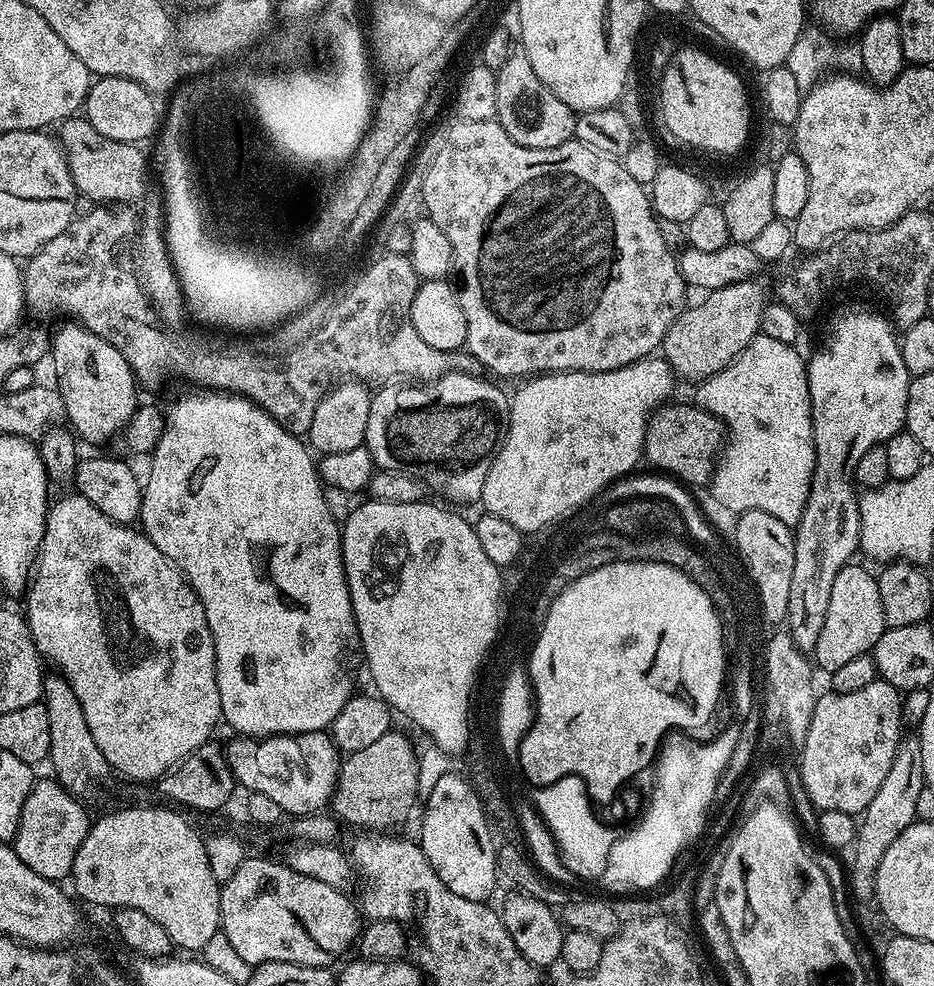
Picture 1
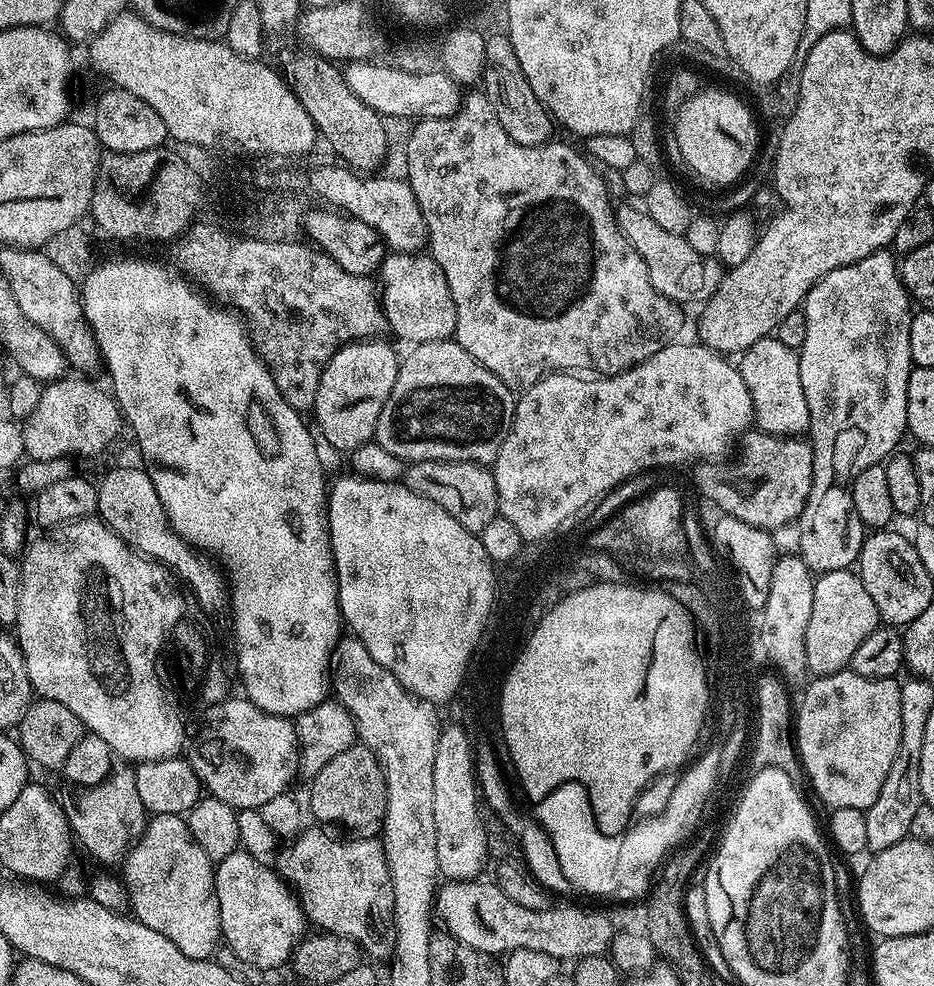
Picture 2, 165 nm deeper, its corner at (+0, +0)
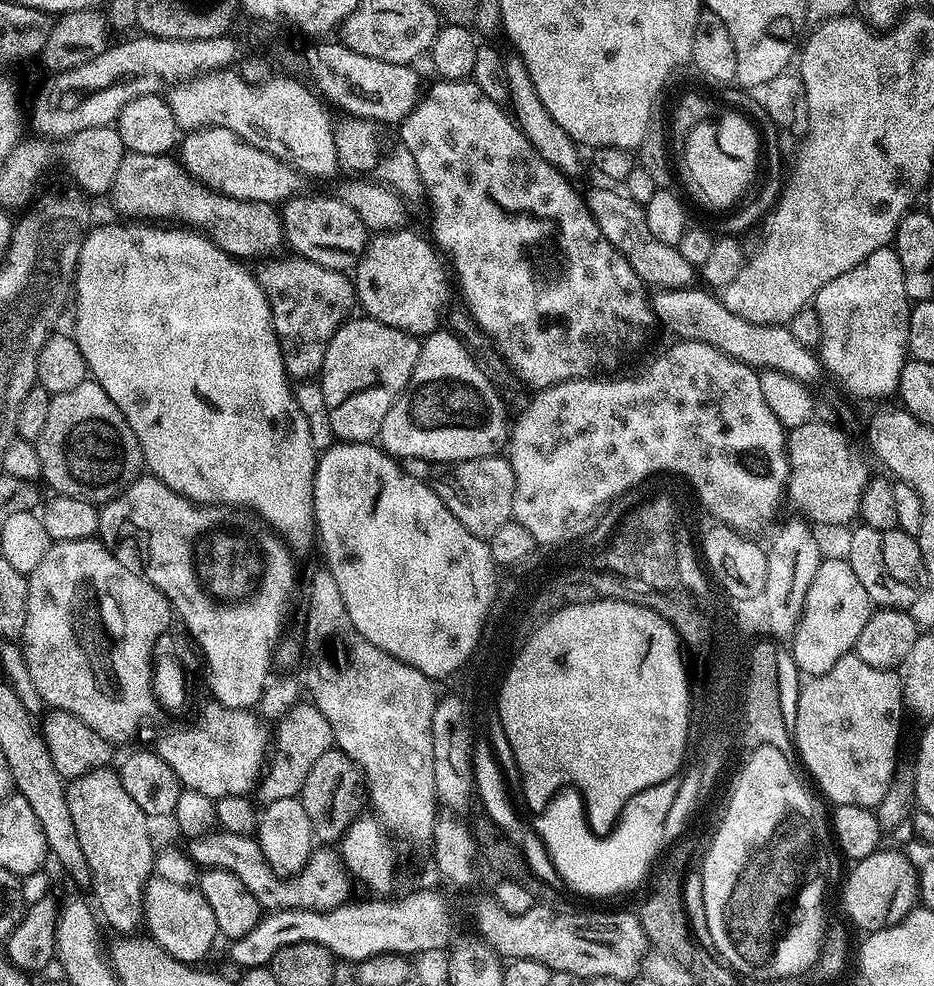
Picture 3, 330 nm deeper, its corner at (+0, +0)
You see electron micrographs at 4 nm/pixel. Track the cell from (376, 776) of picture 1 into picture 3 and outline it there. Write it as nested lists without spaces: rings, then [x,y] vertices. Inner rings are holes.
[[[333,746],[328,749],[326,754],[322,754],[322,758],[318,758],[318,762],[314,762],[310,774],[306,774],[306,782],[302,786],[298,798],[306,810],[306,818],[310,818],[312,823],[313,837],[320,842],[339,841],[346,829],[361,815],[362,809],[360,807],[366,804],[366,785],[360,775],[360,767],[347,754]]]

